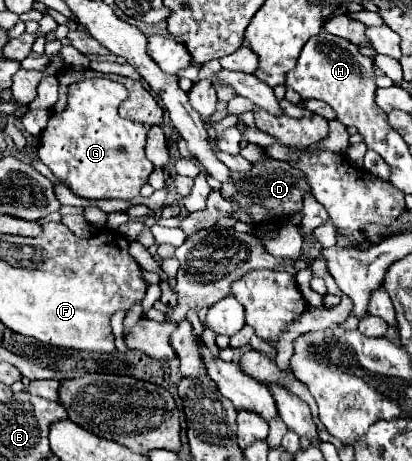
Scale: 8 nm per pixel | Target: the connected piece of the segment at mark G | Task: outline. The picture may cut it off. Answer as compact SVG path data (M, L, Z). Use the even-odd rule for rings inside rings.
M106 76L70 84L64 112L52 114L40 134L40 160L80 198L134 198L154 170L144 154L148 128L118 116L118 106L127 95L120 82Z

